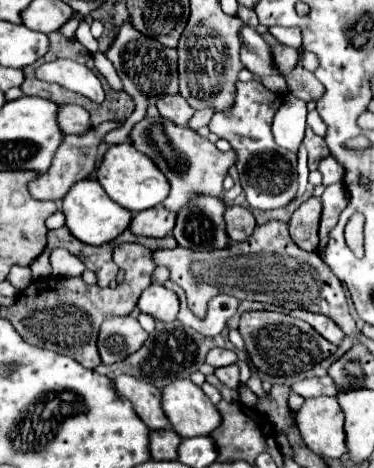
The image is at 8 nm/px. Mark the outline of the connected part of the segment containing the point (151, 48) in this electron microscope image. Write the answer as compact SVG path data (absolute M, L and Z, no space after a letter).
M125 22L117 34L117 38L113 40L113 44L105 50L105 56L113 62L119 78L123 80L125 92L135 100L135 110L129 116L129 120L123 122L122 127L112 130L103 138L103 142L107 144L117 145L128 141L131 128L143 120L145 110L149 104L155 104L161 96L167 94L177 94L177 50L175 48L167 48L163 44L157 44L155 38L149 38L141 32L137 32L129 22Z

